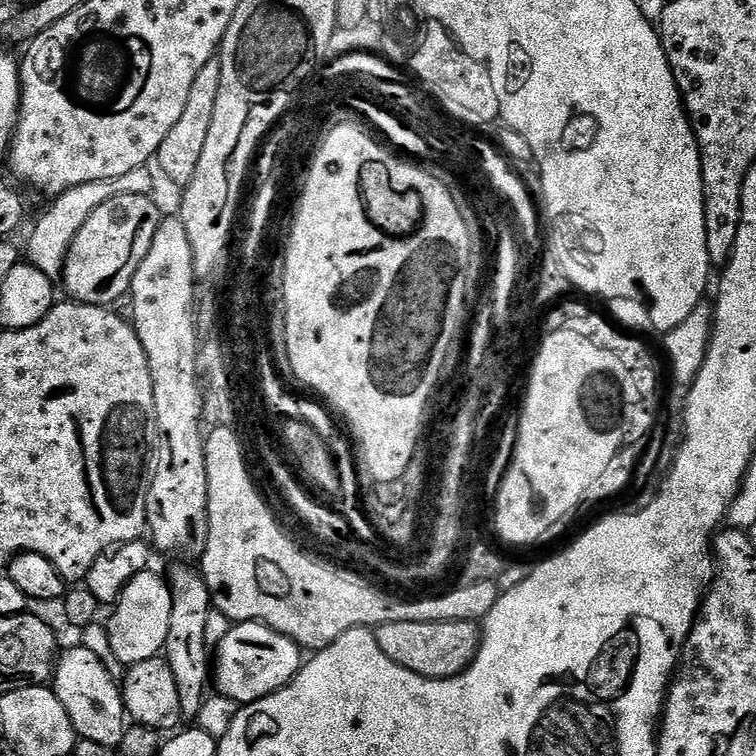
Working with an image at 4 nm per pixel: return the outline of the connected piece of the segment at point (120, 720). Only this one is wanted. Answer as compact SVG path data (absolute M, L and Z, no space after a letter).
M82 646L68 648L65 652L63 649L59 653L50 684L58 702L66 706L66 714L70 714L70 722L74 722L74 730L79 739L98 742L109 750L119 749L123 745L126 731L124 693L117 677L106 670L98 654L90 654L90 650Z

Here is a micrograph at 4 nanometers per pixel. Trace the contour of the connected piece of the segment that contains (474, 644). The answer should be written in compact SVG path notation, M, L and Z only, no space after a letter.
M475 620L442 622L386 622L374 629L382 654L398 666L431 680L445 680L462 674L474 662L480 649L482 628Z

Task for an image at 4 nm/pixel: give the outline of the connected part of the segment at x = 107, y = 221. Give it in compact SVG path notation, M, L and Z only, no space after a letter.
M122 194L118 198L110 198L110 202L102 202L102 206L98 206L98 210L94 210L94 214L90 214L90 218L86 218L86 226L82 226L82 230L78 230L78 234L74 238L74 242L70 246L70 250L64 259L64 274L62 277L62 285L69 292L71 299L77 304L99 304L101 306L115 305L115 300L120 300L129 295L132 290L132 279L134 274L138 274L138 266L142 266L142 258L146 258L146 254L150 254L150 246L154 242L154 234L158 234L158 226L162 219L160 208L155 204L152 196L139 196L138 194Z

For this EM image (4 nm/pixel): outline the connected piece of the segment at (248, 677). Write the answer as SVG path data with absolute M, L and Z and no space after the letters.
M245 620L231 625L229 632L214 648L214 688L219 695L234 699L240 706L266 698L299 674L302 649L289 636L265 624Z

